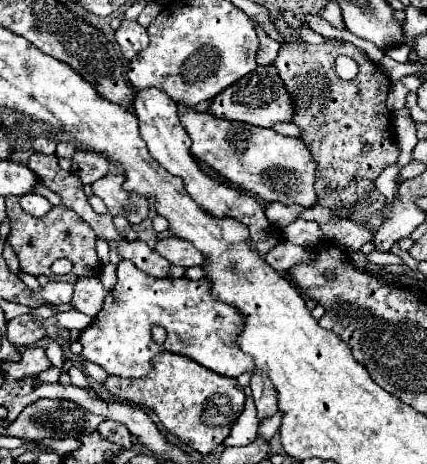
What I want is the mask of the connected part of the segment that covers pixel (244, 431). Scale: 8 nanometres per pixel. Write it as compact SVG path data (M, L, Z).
M250 396L250 398L246 398L244 412L236 420L236 424L232 426L232 432L230 432L228 440L224 440L224 446L244 446L244 444L250 444L256 438L258 426L260 426L260 422L256 418L256 406L254 406L254 400Z

